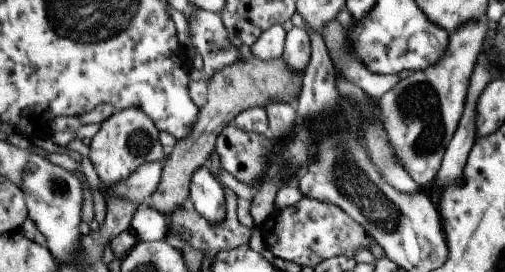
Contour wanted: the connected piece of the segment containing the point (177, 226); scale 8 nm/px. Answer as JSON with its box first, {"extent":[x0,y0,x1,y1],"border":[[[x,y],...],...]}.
{"extent":[162,185,252,254],"border":[[[220,185],[224,195],[224,218],[219,223],[209,223],[200,213],[176,207],[166,218],[167,231],[162,241],[166,241],[172,248],[181,252],[184,244],[196,250],[207,251],[208,254],[245,247],[250,238],[252,229],[244,227],[236,219],[236,199],[234,192],[228,187]]]}

